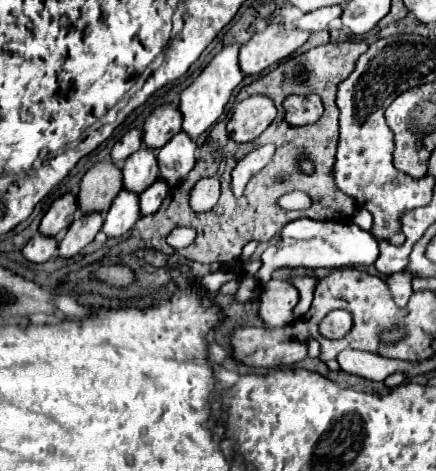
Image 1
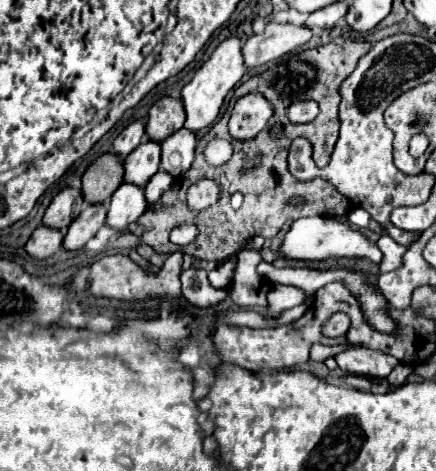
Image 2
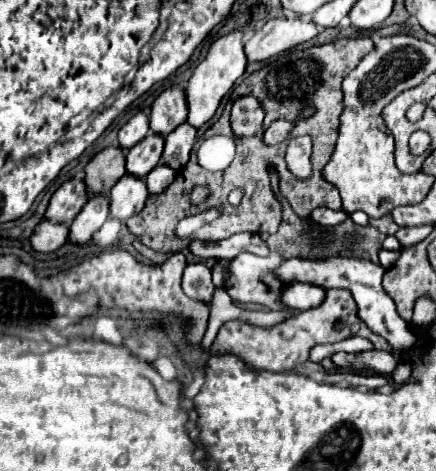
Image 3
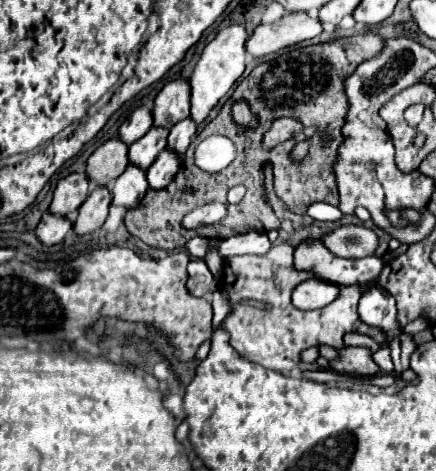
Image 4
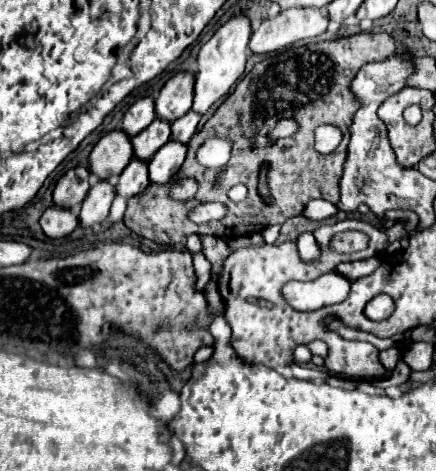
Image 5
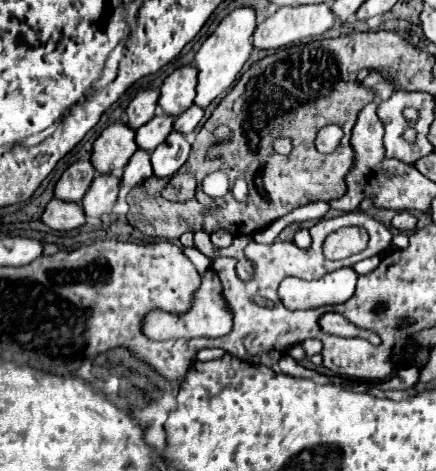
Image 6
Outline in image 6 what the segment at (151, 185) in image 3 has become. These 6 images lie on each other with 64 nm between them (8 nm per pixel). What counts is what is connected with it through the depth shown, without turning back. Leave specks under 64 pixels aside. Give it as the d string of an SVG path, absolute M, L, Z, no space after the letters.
M172 130L168 134L168 140L152 152L152 168L156 176L172 176L178 172L178 168L188 160L190 154L190 142L186 136L180 136L180 132Z

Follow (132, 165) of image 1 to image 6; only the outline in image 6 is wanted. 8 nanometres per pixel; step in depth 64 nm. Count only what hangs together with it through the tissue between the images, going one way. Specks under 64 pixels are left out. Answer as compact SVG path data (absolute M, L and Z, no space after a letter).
M156 114L150 122L146 122L144 126L140 126L136 130L136 144L138 144L138 148L144 148L144 150L152 152L172 132L172 124L174 124L174 116Z

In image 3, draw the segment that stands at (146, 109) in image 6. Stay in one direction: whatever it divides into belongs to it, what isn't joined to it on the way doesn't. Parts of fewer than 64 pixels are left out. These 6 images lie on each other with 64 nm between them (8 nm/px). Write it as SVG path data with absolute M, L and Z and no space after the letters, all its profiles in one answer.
M138 112L136 116L132 116L118 132L118 142L124 150L130 150L134 144L138 144L150 130L148 126L148 116L144 112Z

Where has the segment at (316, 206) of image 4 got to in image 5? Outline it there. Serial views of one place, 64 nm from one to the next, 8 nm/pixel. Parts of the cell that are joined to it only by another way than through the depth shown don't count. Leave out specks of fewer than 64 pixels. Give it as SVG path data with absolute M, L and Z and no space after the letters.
M310 200L302 212L304 218L310 218L310 220L326 220L330 218L332 214L336 214L338 208L328 202L328 200Z

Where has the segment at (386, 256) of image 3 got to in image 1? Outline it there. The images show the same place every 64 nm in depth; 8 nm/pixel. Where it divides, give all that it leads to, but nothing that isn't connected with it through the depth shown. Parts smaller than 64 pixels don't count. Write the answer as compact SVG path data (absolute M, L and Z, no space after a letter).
M298 218L288 222L280 238L262 252L262 268L256 274L260 284L266 284L276 268L328 268L328 266L348 266L348 264L374 264L378 260L378 240L358 228L352 222L332 222L332 220L312 220Z

